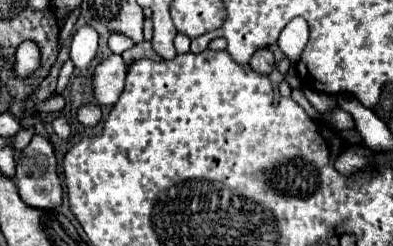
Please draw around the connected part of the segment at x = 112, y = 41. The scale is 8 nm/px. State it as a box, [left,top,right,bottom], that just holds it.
[109,32,133,54]

